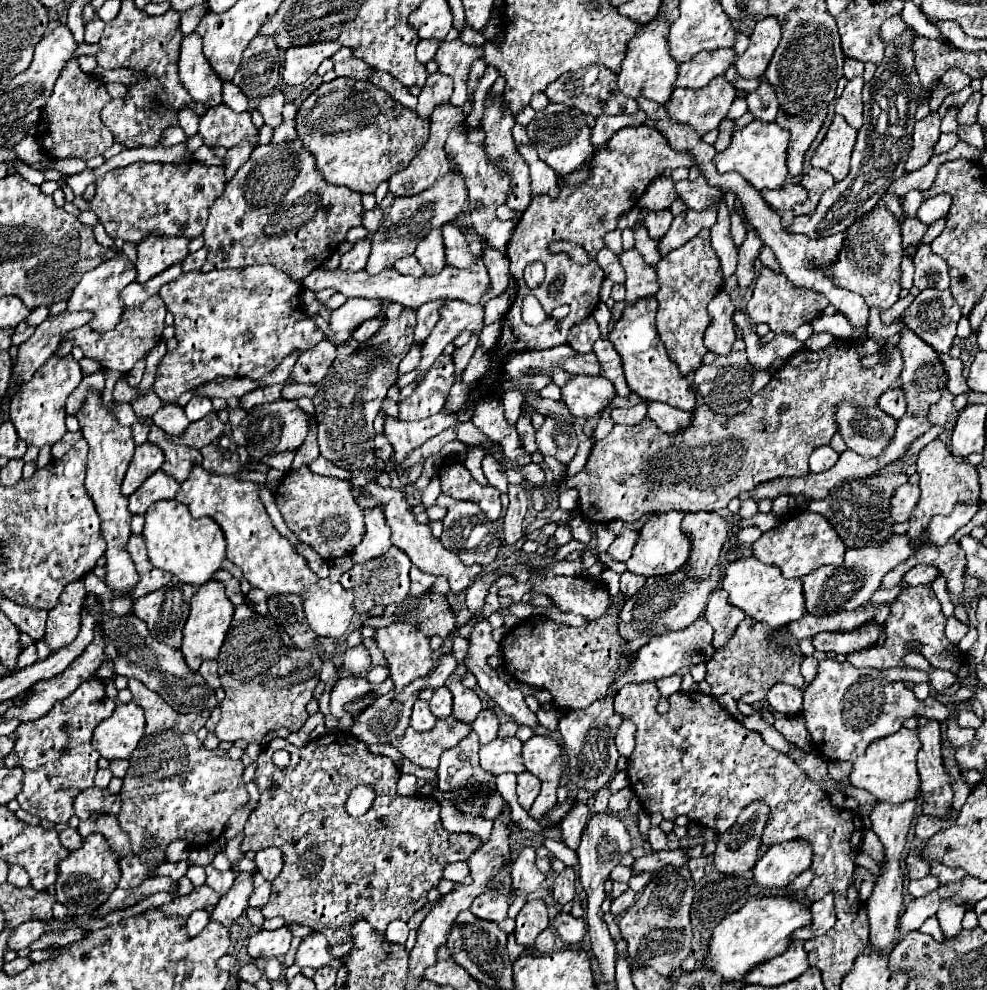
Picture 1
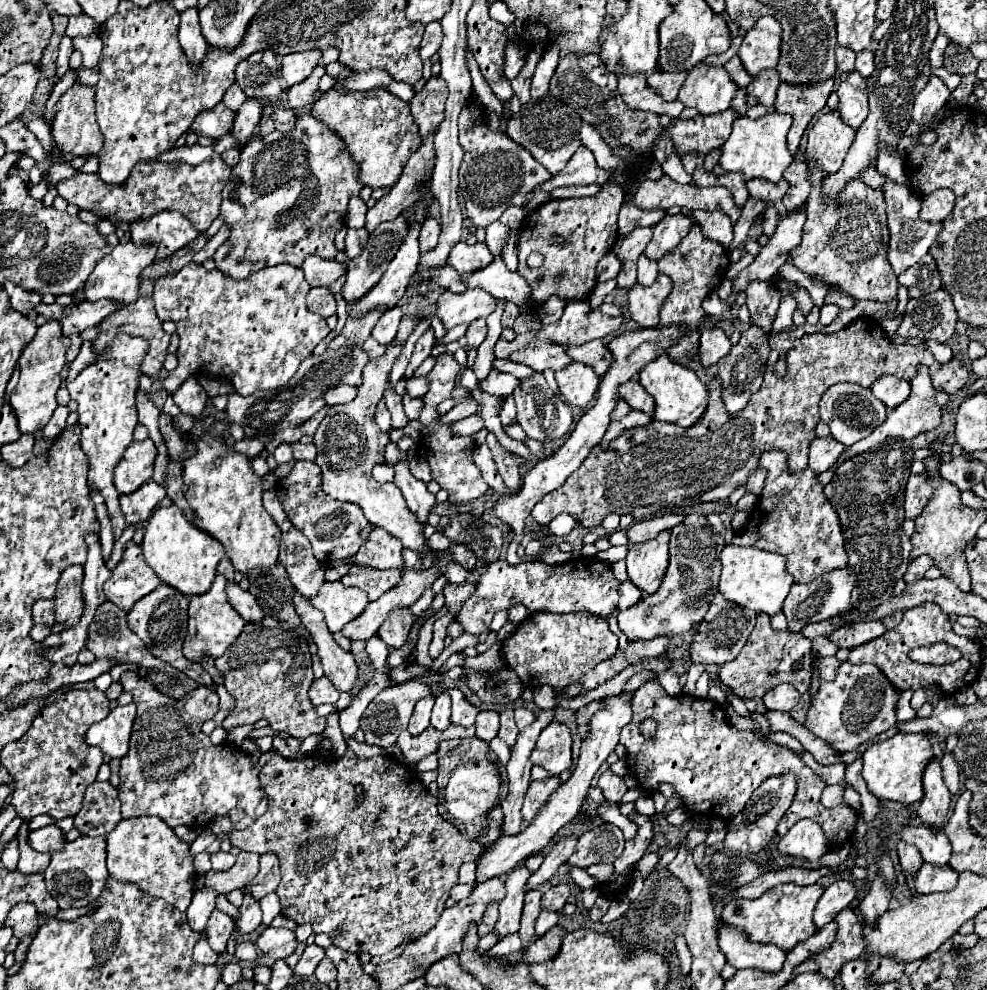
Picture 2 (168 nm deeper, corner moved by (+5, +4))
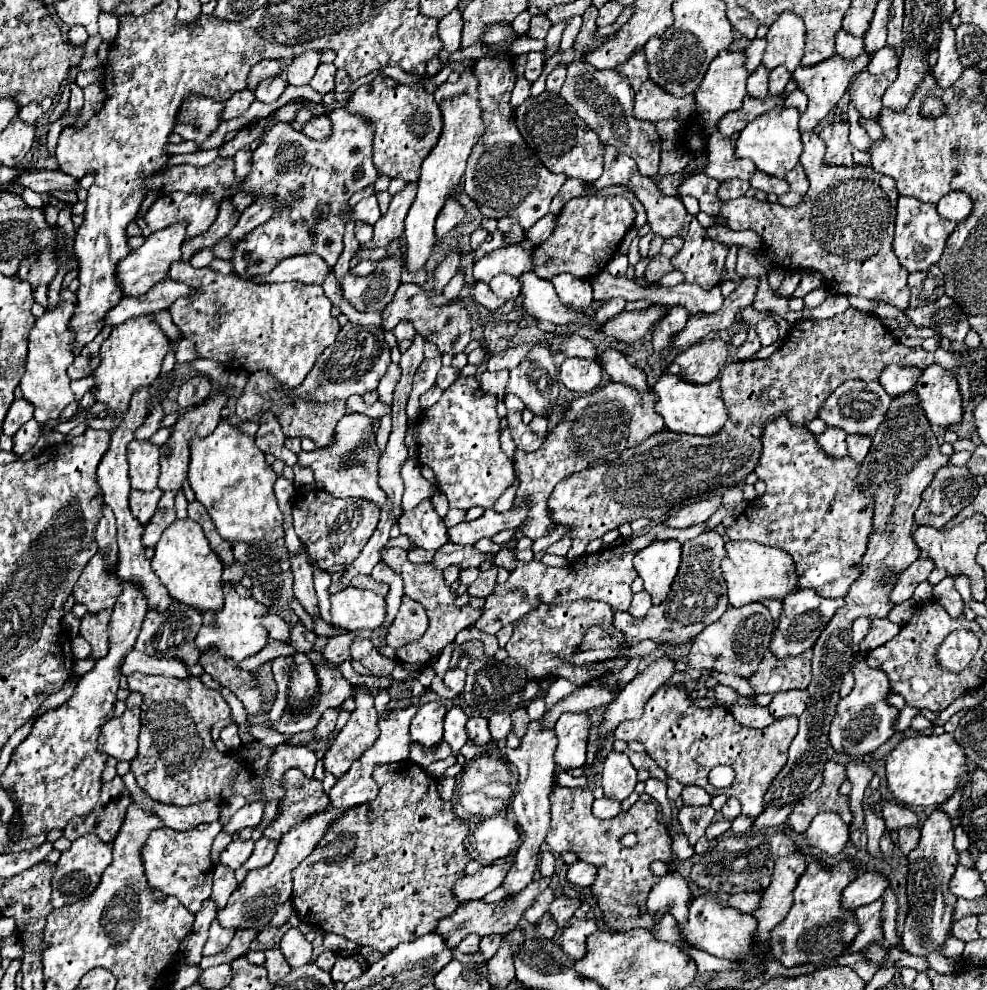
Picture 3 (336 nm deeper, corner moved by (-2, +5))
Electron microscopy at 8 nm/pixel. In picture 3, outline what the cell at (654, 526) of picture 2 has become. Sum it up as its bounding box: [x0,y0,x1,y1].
[665,496,723,528]

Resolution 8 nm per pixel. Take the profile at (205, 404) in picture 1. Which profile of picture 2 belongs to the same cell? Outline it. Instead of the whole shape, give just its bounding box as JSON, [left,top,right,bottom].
[172,377,208,415]

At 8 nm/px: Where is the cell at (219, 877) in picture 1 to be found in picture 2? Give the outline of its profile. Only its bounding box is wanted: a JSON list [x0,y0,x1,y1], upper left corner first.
[210,851,236,871]

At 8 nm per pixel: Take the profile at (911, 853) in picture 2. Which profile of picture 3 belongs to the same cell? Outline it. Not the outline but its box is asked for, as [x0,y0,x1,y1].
[897,828,919,856]

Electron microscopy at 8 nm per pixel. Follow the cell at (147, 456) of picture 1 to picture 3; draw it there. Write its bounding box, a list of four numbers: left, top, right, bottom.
[127,440,159,490]

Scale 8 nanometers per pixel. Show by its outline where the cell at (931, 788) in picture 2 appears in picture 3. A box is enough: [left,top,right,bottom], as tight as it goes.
[903,810,957,958]

